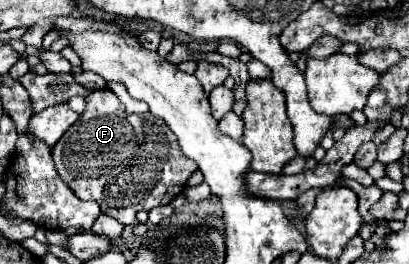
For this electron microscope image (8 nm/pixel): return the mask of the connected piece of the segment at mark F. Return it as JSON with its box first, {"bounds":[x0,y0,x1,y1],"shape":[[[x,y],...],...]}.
{"bounds":[20,72,198,226],"shape":[[[28,72],[20,78],[20,84],[28,90],[32,102],[40,102],[40,100],[46,102],[48,100],[48,86],[52,86],[50,88],[50,102],[52,102],[52,92],[60,92],[60,94],[64,92],[64,94],[68,94],[68,98],[74,96],[74,94],[86,96],[86,102],[88,102],[86,112],[82,114],[82,118],[76,120],[76,124],[70,126],[70,130],[54,146],[54,164],[56,164],[56,170],[58,170],[60,178],[70,186],[70,190],[80,200],[98,202],[104,214],[116,218],[124,226],[134,224],[136,214],[140,210],[152,210],[152,208],[170,204],[172,198],[178,196],[186,188],[188,178],[198,168],[192,160],[188,160],[180,152],[176,136],[168,130],[164,120],[154,118],[150,112],[148,114],[126,116],[126,110],[124,110],[122,102],[118,100],[118,96],[112,90],[88,92],[80,84],[74,82],[72,74],[44,74],[44,76],[40,76],[40,74]]]}

